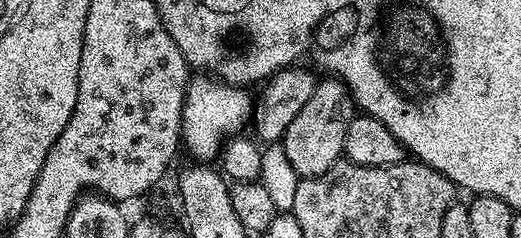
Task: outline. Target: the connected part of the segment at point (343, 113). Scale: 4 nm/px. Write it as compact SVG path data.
M336 77L321 78L298 117L290 121L290 129L286 129L282 140L286 157L290 165L294 165L294 173L298 173L301 179L318 177L335 163L341 162L347 127L357 114L358 108L352 102L352 94L348 92L347 85Z

